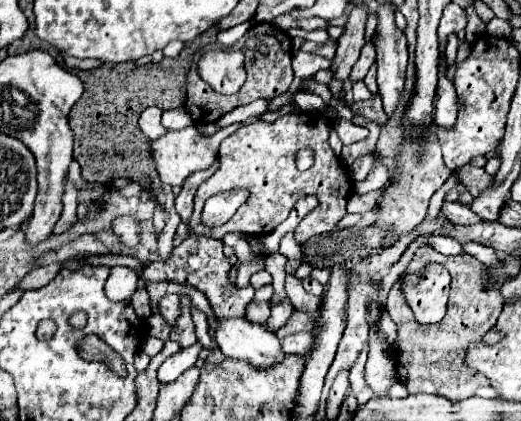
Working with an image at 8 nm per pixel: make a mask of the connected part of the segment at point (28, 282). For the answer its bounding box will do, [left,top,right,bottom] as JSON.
[18,263,62,289]

